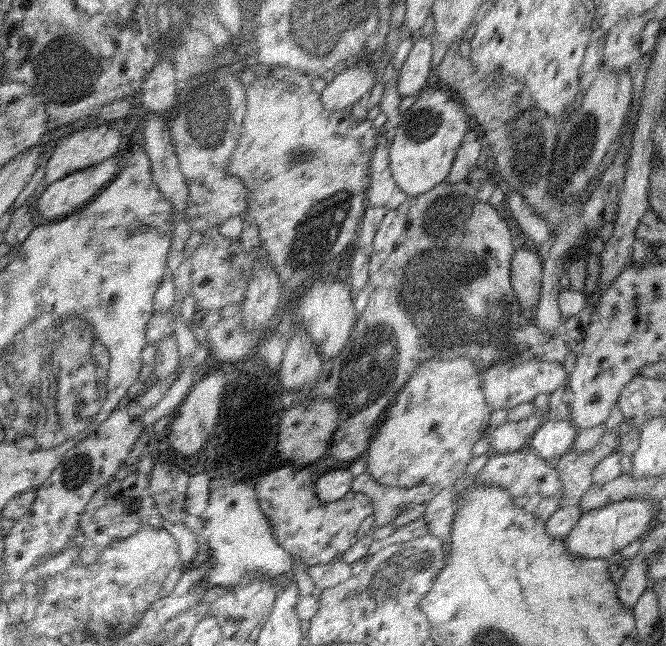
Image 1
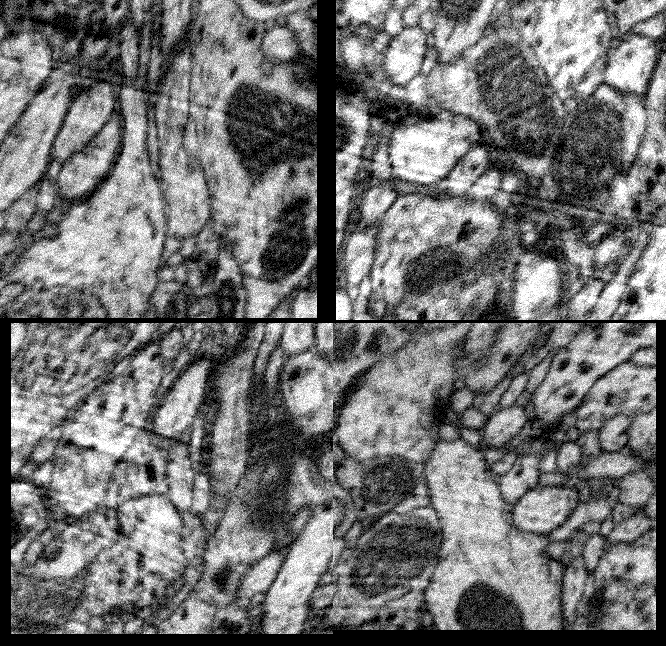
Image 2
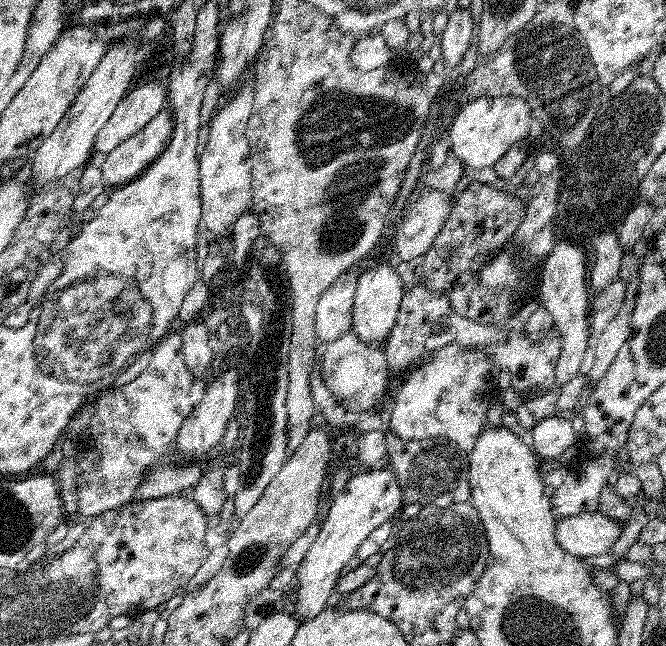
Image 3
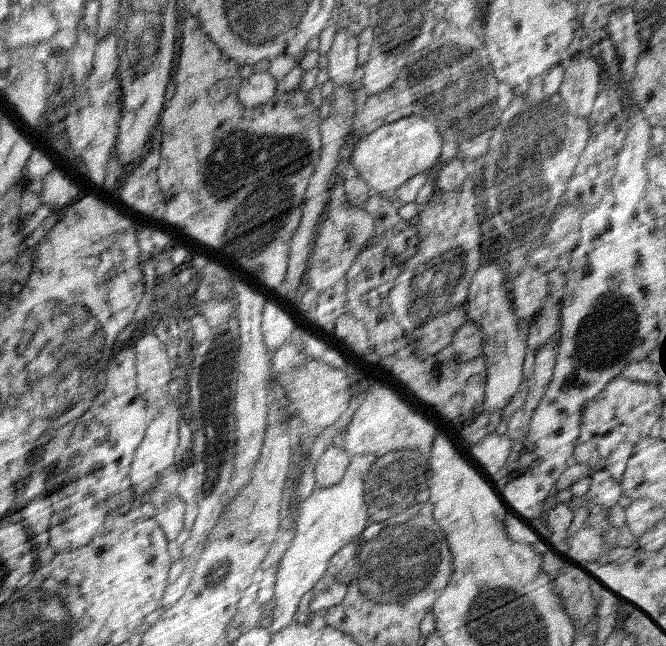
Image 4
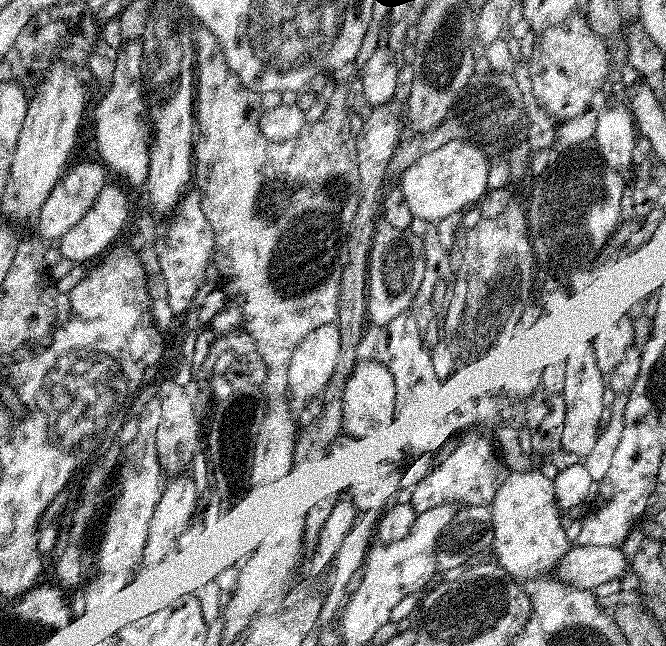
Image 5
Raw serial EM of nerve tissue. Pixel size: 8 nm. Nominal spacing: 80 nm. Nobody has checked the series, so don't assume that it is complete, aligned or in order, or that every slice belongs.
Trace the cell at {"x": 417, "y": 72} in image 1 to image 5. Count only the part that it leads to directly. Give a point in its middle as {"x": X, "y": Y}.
{"x": 379, "y": 82}

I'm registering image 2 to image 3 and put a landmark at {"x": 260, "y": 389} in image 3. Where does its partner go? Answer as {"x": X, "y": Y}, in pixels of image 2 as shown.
{"x": 222, "y": 389}

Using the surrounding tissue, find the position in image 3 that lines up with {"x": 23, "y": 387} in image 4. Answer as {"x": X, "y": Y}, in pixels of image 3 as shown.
{"x": 62, "y": 349}

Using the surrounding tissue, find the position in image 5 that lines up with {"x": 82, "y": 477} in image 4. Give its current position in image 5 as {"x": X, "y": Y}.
{"x": 108, "y": 531}

